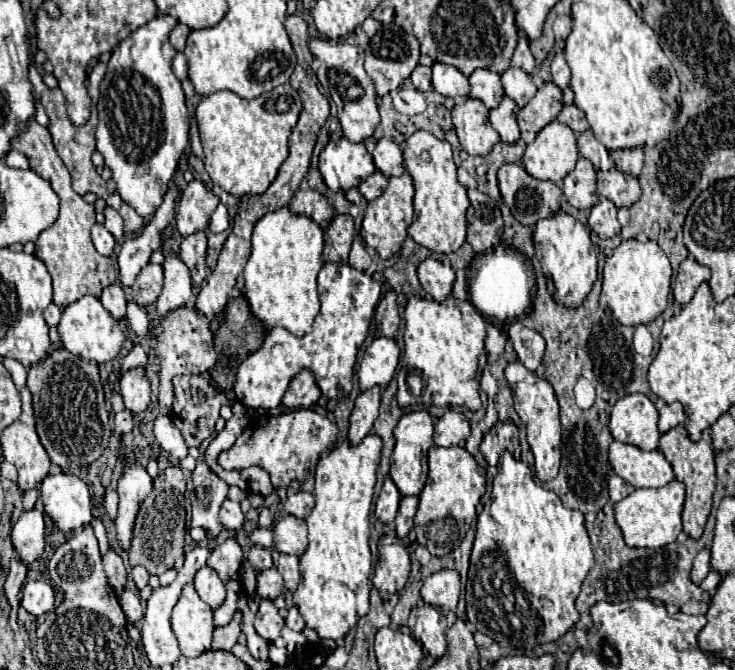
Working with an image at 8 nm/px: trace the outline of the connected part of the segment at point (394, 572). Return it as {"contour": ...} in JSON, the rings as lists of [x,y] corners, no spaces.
{"contour":[[[383,536],[379,542],[379,562],[375,566],[373,584],[381,594],[399,592],[411,570],[409,550],[397,536]]]}

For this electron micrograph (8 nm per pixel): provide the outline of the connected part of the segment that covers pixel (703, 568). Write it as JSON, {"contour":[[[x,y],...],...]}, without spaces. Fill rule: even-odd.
{"contour":[[[701,550],[693,562],[693,568],[691,568],[691,582],[695,584],[701,584],[705,580],[705,576],[709,574],[711,566],[709,566],[709,550]]]}

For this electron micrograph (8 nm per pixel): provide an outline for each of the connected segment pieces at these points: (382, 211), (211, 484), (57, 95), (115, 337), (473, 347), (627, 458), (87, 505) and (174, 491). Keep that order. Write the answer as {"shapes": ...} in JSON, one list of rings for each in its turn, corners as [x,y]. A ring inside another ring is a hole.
{"shapes":[[[[405,172],[403,176],[391,176],[387,190],[379,198],[367,202],[361,236],[363,236],[365,244],[375,248],[381,258],[391,258],[401,250],[401,246],[407,238],[407,228],[413,222],[413,194],[415,194],[413,178],[409,172]]],[[[205,446],[199,450],[201,450],[201,456],[197,458],[197,466],[193,470],[197,504],[193,508],[191,526],[199,526],[207,532],[207,538],[215,538],[223,530],[223,524],[219,520],[219,506],[227,498],[229,486],[217,474],[213,474],[205,464],[205,456],[203,456]]],[[[31,62],[29,64],[29,80],[35,88],[35,96],[39,96],[41,104],[45,106],[47,110],[47,116],[49,116],[49,132],[51,132],[51,138],[53,138],[53,144],[55,144],[55,150],[59,154],[59,158],[63,160],[63,164],[67,166],[69,174],[71,174],[71,180],[73,180],[73,190],[77,194],[87,194],[87,192],[95,192],[99,198],[107,198],[107,188],[105,188],[105,180],[95,172],[95,166],[91,164],[91,154],[95,152],[95,126],[97,126],[97,110],[95,110],[95,104],[97,104],[97,98],[99,98],[99,82],[103,80],[105,76],[105,70],[107,70],[107,64],[99,62],[93,72],[91,72],[91,100],[93,100],[93,110],[91,110],[91,118],[85,126],[73,126],[67,112],[65,112],[65,100],[63,100],[63,94],[59,88],[55,90],[49,90],[43,80],[41,80],[41,74],[37,72],[35,64]]],[[[83,296],[75,304],[69,304],[67,308],[63,308],[63,316],[61,316],[61,322],[57,328],[59,328],[63,348],[67,348],[75,356],[95,362],[95,364],[113,360],[119,354],[121,344],[125,340],[119,322],[103,308],[101,300],[95,296]]],[[[411,296],[405,306],[405,352],[401,368],[397,374],[399,390],[397,400],[401,408],[413,404],[435,404],[435,406],[465,406],[469,410],[479,410],[479,356],[485,350],[485,318],[471,306],[471,302],[461,302],[453,296],[441,304],[435,300],[425,300]],[[409,376],[419,376],[423,382],[421,394],[415,396],[407,384]]],[[[613,442],[609,446],[609,464],[615,474],[635,488],[661,488],[675,480],[671,464],[659,450],[639,450],[637,446]]],[[[49,474],[41,484],[45,512],[63,532],[87,526],[91,516],[91,494],[87,484],[73,474]]],[[[167,466],[153,480],[153,490],[147,500],[143,500],[143,508],[139,508],[139,516],[135,518],[131,548],[129,548],[129,564],[143,564],[149,574],[163,574],[173,568],[175,558],[183,556],[183,536],[185,536],[185,476],[179,466]]]]}

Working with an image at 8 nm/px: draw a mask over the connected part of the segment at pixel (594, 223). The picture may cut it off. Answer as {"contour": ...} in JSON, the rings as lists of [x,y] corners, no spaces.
{"contour":[[[599,200],[589,214],[589,226],[593,232],[597,232],[599,238],[611,238],[619,234],[619,220],[617,220],[617,208],[611,204],[611,200]]]}

